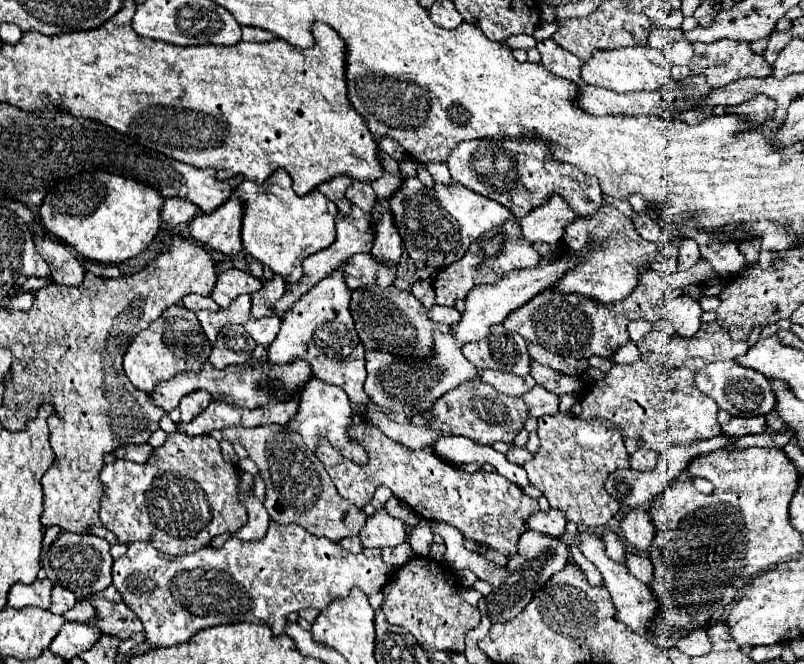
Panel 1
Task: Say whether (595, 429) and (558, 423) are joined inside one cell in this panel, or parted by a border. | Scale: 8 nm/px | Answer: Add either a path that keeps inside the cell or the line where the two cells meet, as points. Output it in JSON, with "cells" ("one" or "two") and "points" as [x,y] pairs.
{"cells":"one","points":[[596,436],[581,428]]}

